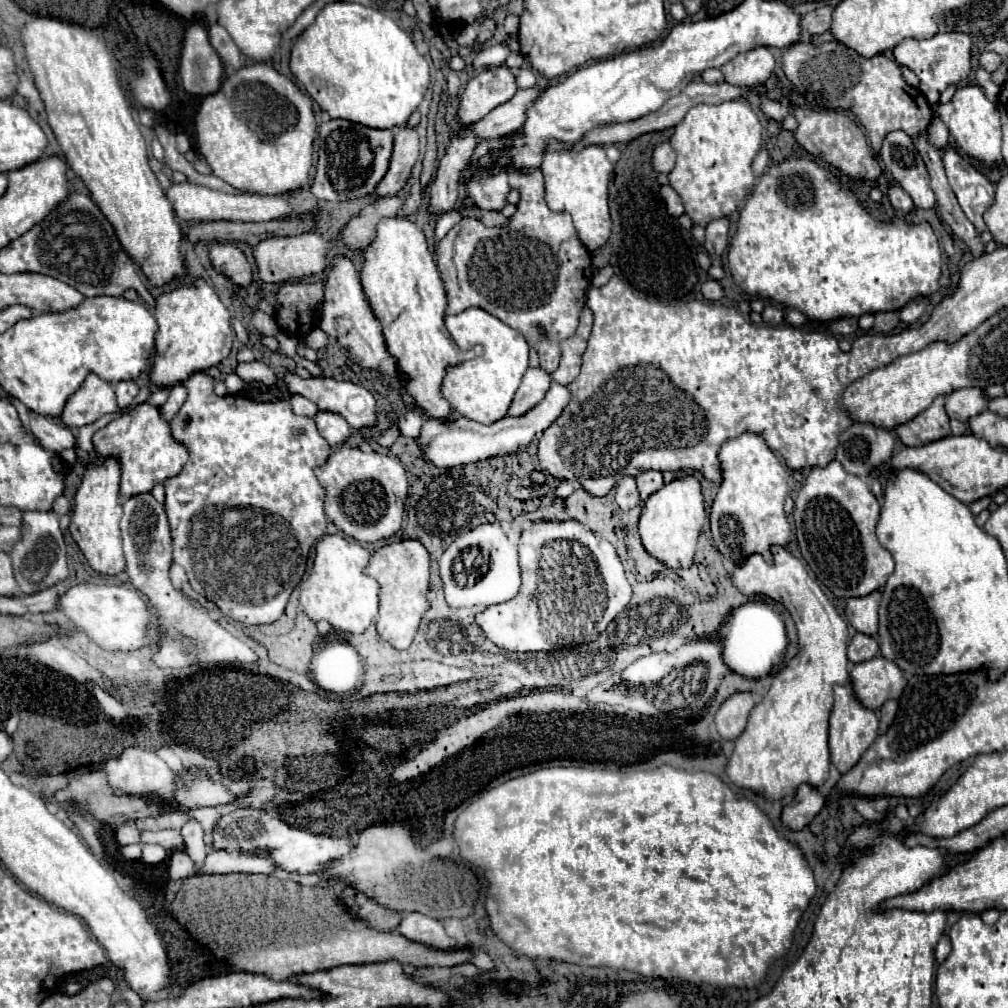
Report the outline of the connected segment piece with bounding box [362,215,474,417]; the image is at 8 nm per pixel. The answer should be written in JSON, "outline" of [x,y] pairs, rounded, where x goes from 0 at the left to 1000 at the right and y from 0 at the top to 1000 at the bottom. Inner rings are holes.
{"outline":[[[381,215],[373,223],[373,235],[361,249],[359,285],[381,324],[383,344],[395,354],[395,366],[407,374],[411,398],[427,414],[442,414],[446,400],[437,388],[440,368],[446,362],[464,358],[470,350],[454,346],[440,324],[442,289],[419,227],[405,215]]]}

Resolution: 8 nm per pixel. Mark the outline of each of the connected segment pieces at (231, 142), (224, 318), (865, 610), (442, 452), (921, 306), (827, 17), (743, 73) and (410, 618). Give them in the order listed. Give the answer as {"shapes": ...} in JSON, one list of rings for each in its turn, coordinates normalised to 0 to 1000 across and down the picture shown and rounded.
{"shapes":[[[[254,63],[236,68],[220,86],[200,100],[194,114],[194,142],[204,156],[210,172],[234,188],[246,191],[280,193],[298,188],[308,178],[310,148],[313,136],[313,118],[310,98],[290,78],[278,74],[268,63]]],[[[194,277],[188,283],[177,283],[173,289],[165,289],[155,295],[155,354],[149,370],[151,380],[171,384],[185,378],[190,370],[208,366],[226,354],[232,328],[226,305],[218,299],[214,287],[202,277]]],[[[867,586],[859,592],[847,592],[841,594],[839,600],[839,612],[843,616],[843,620],[857,628],[857,630],[869,630],[871,626],[871,600],[873,600],[873,586]]],[[[548,380],[542,394],[518,414],[512,414],[512,416],[500,414],[486,422],[480,422],[480,420],[472,420],[468,416],[462,416],[454,410],[448,410],[442,416],[425,416],[419,424],[415,439],[423,447],[423,453],[433,463],[452,463],[452,461],[472,459],[472,457],[478,457],[484,453],[492,453],[492,451],[504,451],[516,443],[526,441],[526,438],[532,432],[536,432],[540,426],[544,426],[552,418],[552,414],[560,408],[563,398],[565,398],[565,388],[560,382]]],[[[912,294],[908,298],[900,302],[893,310],[893,316],[901,322],[909,320],[913,314],[919,309],[919,305],[922,302],[922,296],[919,294]]],[[[813,7],[813,9],[808,9],[804,13],[798,15],[798,29],[804,33],[804,35],[810,35],[810,33],[817,33],[823,29],[823,23],[825,23],[825,11],[827,7]]],[[[750,47],[730,55],[726,61],[716,64],[720,82],[724,84],[752,84],[758,82],[768,70],[768,55],[760,47]]],[[[401,535],[389,541],[375,545],[367,559],[363,561],[363,568],[371,572],[377,580],[377,606],[373,614],[375,628],[381,636],[385,636],[391,644],[405,644],[419,610],[425,606],[425,574],[427,574],[427,549],[421,545],[417,537]]]]}

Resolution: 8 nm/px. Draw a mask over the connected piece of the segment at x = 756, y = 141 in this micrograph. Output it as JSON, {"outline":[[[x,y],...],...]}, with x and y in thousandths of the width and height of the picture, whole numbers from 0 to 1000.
{"outline":[[[728,98],[712,104],[690,104],[669,126],[665,144],[671,150],[671,164],[663,172],[663,182],[675,193],[675,199],[681,207],[681,213],[687,217],[687,221],[702,223],[708,217],[724,215],[746,189],[750,180],[746,172],[746,158],[756,146],[756,122],[748,112],[746,104],[738,98]]]}

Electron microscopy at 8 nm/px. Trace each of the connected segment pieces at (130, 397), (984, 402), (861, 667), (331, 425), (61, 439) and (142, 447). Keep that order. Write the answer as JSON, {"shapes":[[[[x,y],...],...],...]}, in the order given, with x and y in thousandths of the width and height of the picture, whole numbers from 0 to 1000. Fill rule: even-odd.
{"shapes":[[[[117,378],[113,382],[113,386],[115,386],[115,394],[117,394],[119,406],[127,404],[133,398],[133,394],[137,392],[137,382],[133,378]]],[[[970,384],[948,386],[938,394],[938,410],[942,416],[950,416],[958,420],[980,404],[980,394]]],[[[875,650],[849,658],[843,666],[843,678],[853,699],[865,705],[873,703],[881,693],[891,693],[899,682],[899,674],[891,660]]],[[[317,408],[312,418],[313,418],[313,424],[315,424],[317,432],[327,439],[329,445],[339,443],[349,430],[347,424],[343,422],[343,418],[339,418],[339,414],[335,414],[333,410]]],[[[30,410],[28,422],[30,422],[30,428],[42,438],[42,441],[52,445],[52,447],[56,447],[56,449],[75,441],[75,434],[73,434],[71,426],[65,424],[63,420],[60,420],[60,418],[56,420],[50,414],[44,414],[44,412],[38,412],[38,410]]],[[[139,400],[133,406],[111,416],[105,424],[93,430],[93,441],[97,453],[115,451],[121,461],[119,489],[131,493],[137,489],[147,489],[155,479],[161,479],[167,473],[173,473],[181,467],[181,461],[187,457],[187,447],[183,439],[175,438],[169,428],[169,418],[165,418],[157,404],[149,400]]]]}

